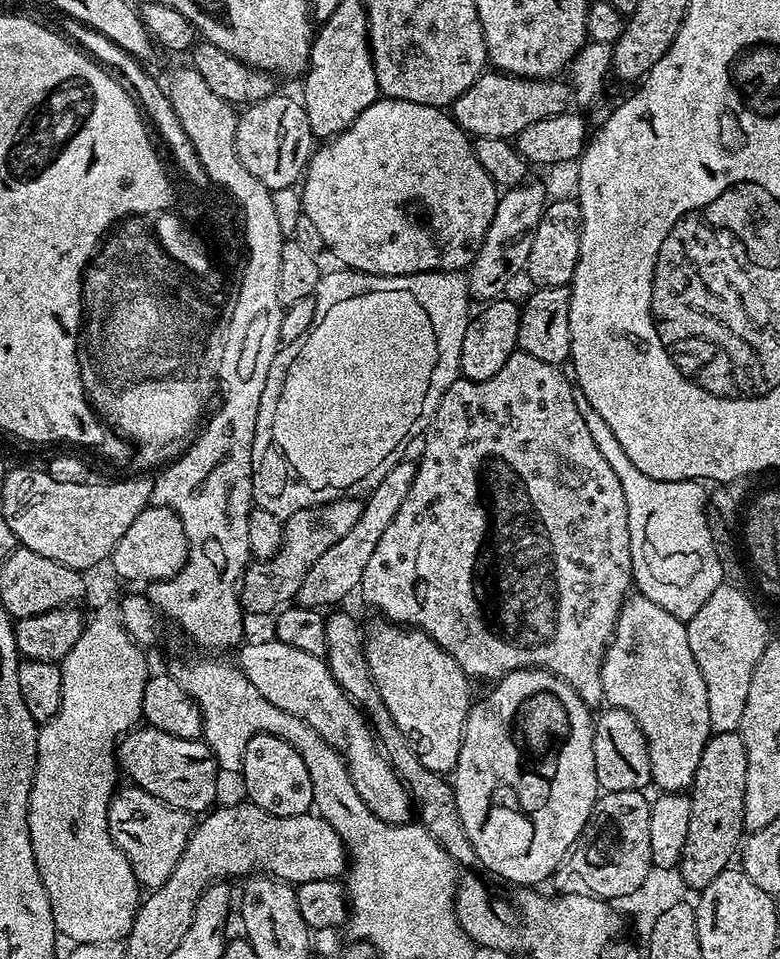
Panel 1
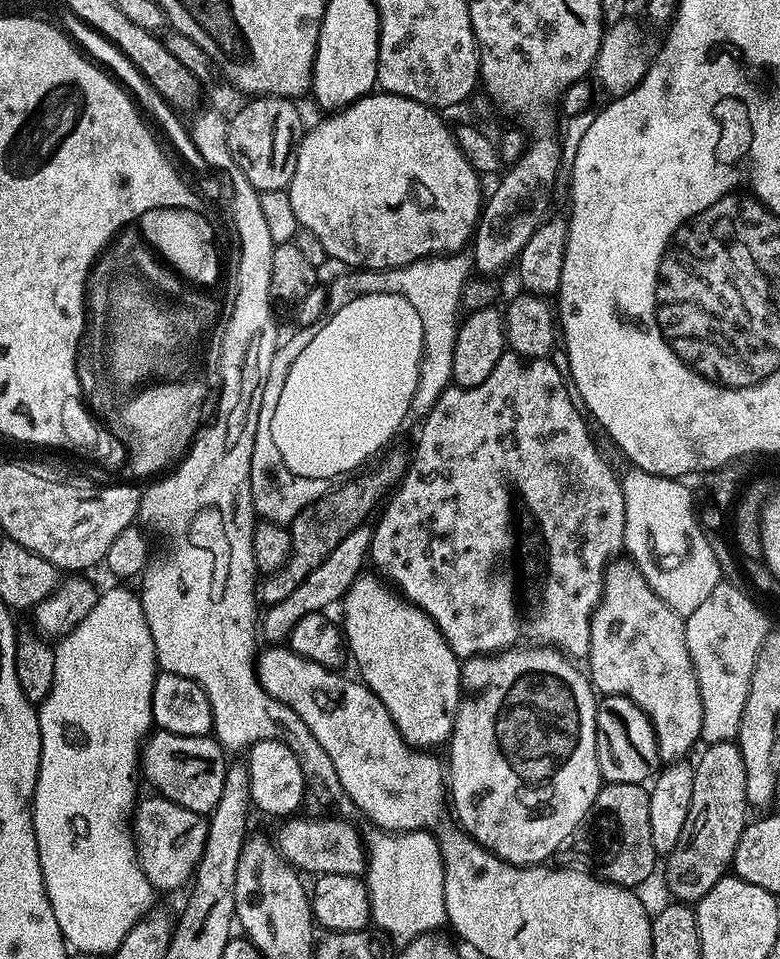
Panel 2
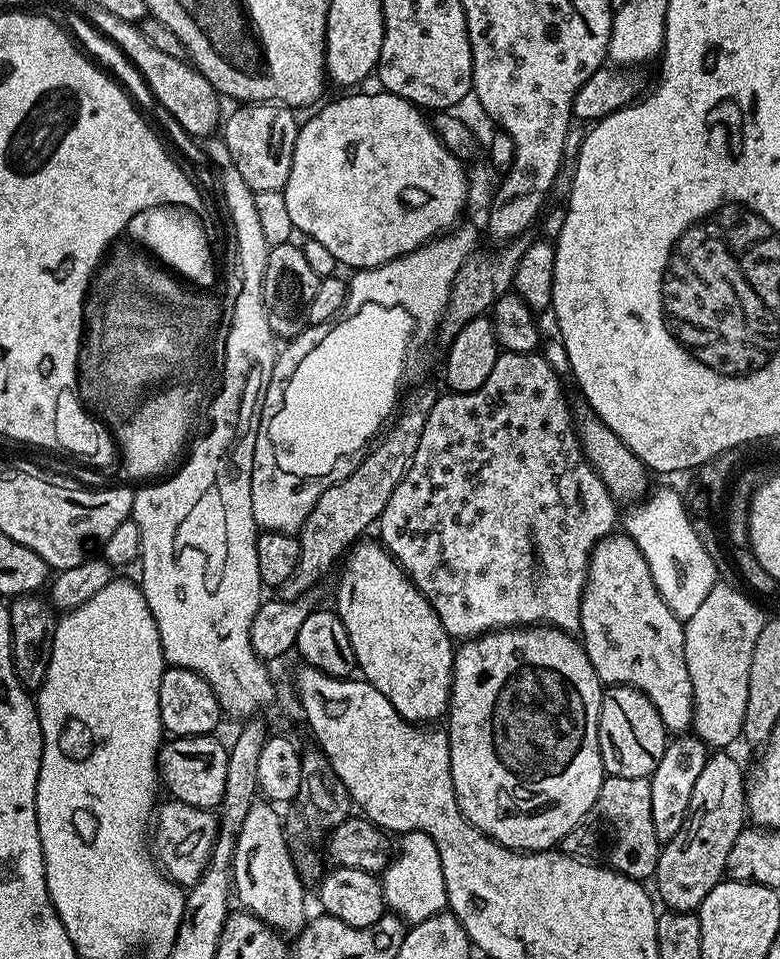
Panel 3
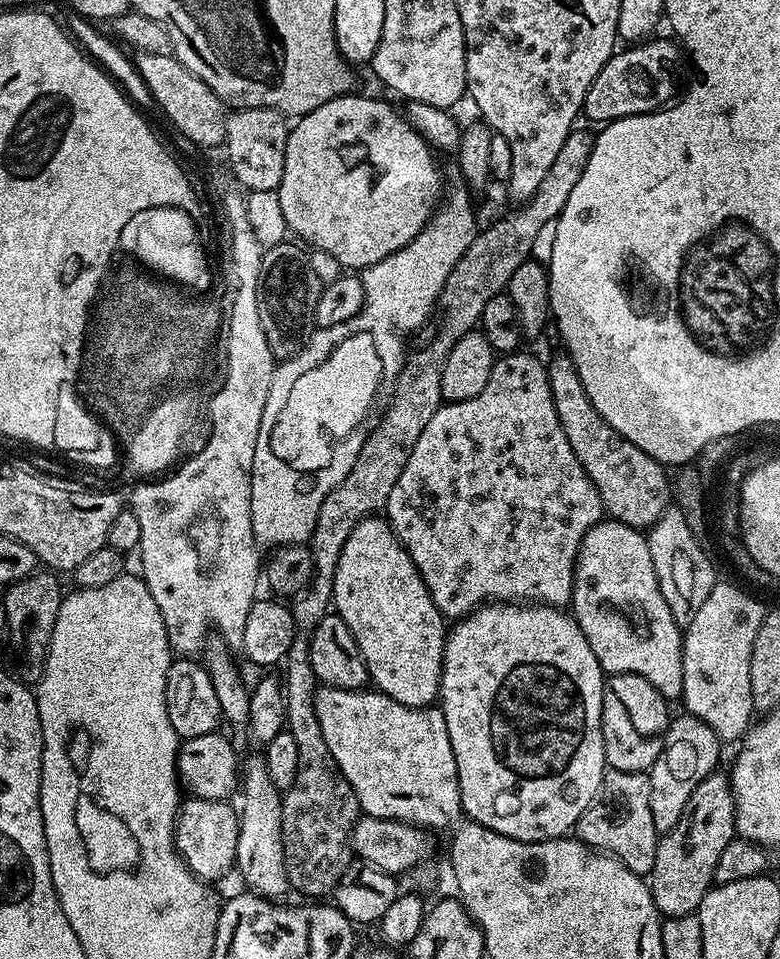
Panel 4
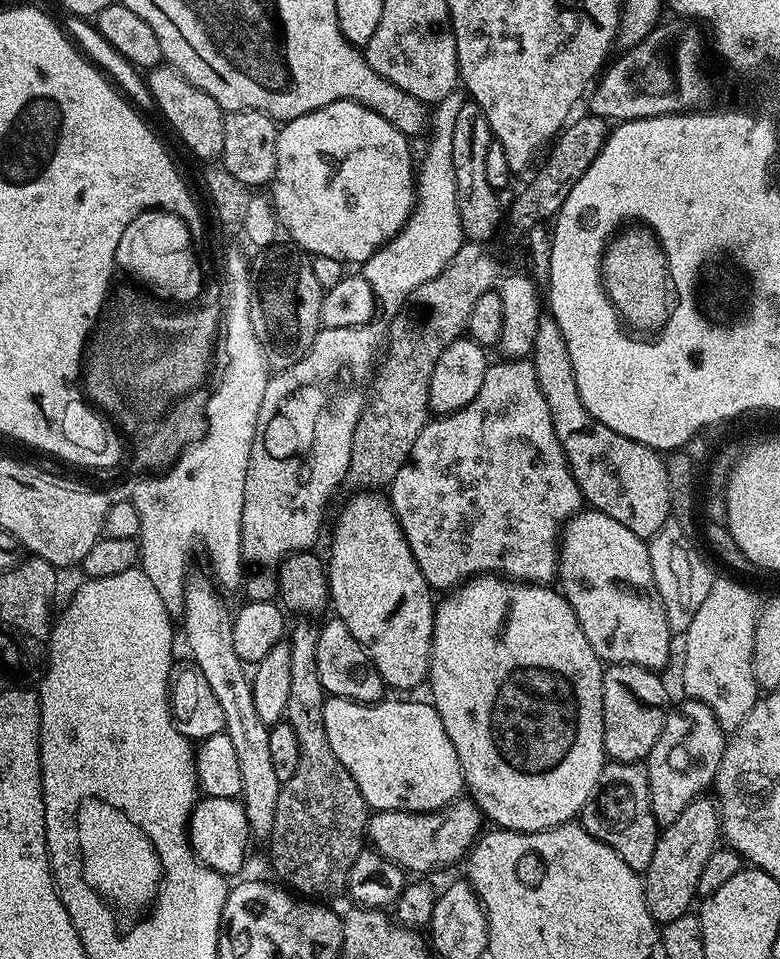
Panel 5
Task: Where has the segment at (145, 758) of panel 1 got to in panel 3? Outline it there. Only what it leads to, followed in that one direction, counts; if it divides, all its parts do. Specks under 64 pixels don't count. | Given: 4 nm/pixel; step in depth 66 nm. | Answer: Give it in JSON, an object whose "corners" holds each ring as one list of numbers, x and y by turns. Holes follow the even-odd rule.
{"corners":[[215,735,177,736,161,743,156,766,160,770,160,783,173,800,181,800,190,806,219,809,222,794,226,794,226,762,229,749]]}

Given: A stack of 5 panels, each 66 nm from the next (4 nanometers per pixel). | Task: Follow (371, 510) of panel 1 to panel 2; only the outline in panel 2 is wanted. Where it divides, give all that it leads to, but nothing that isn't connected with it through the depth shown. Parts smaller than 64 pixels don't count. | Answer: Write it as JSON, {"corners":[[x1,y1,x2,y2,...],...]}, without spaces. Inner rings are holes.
{"corners":[[361,526,350,530,350,534,346,534,346,538,342,538,342,542,334,546,334,550,330,550,328,557,314,570,310,570,310,574,300,583,298,590,294,590,294,594,282,598,282,602,267,605,265,612,268,613,265,616,263,613,258,624,263,639,265,636,268,639,267,643,272,646,283,645,287,641,290,630,294,630,299,619,306,618,306,614,324,612,331,604,339,605,344,595,350,590,352,583,365,571,371,551,372,528]]}

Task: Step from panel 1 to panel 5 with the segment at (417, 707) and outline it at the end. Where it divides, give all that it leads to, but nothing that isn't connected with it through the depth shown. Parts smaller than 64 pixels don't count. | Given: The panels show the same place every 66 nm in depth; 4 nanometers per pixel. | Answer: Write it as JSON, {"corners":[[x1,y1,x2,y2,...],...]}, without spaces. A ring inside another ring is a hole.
{"corners":[[360,490,352,496,344,504,344,509,340,512,340,517,336,520,336,529,332,532,332,549,326,555,326,567,328,569,328,595,330,597,331,607,336,607,335,615,340,619,348,629,354,634,354,638,359,642,370,654,370,658,375,662,378,674,382,674,385,685,389,689,401,688,401,693,408,694,411,688,416,688,419,684,423,685,428,678,428,667,430,666,430,654,432,653,432,635,434,634,434,618,436,617,436,604,432,596,433,589,428,587,426,578,422,574,422,570,418,570,418,562,414,562,414,554,410,550,410,546,406,542,406,538,402,534,402,526,398,522,398,518,394,514,391,503,387,499,384,500,379,491,376,490]]}

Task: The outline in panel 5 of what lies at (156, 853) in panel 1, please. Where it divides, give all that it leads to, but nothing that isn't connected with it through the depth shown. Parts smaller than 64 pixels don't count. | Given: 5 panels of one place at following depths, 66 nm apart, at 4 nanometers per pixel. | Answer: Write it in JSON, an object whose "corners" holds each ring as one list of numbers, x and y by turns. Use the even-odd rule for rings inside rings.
{"corners":[[213,796,197,799,192,815,188,818,188,843,192,845,192,853,201,864,225,878,239,877,239,872,244,868,244,859,248,856,248,840,248,819,239,799]]}

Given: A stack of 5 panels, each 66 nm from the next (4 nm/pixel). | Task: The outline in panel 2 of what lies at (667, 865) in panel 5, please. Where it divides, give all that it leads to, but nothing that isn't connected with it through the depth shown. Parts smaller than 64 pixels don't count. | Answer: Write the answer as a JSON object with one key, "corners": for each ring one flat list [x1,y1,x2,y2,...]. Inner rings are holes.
{"corners":[[727,740,709,744,703,750,705,752,701,754,700,761,695,761,694,764,694,794,690,794,690,814,686,814,686,826,682,830,682,838,678,838,678,846,674,846,674,850,666,857,668,888,676,895,673,897,680,902,700,900,731,869,738,838,742,838,742,830,749,819,750,805,746,798,746,762,742,762,740,745]]}

